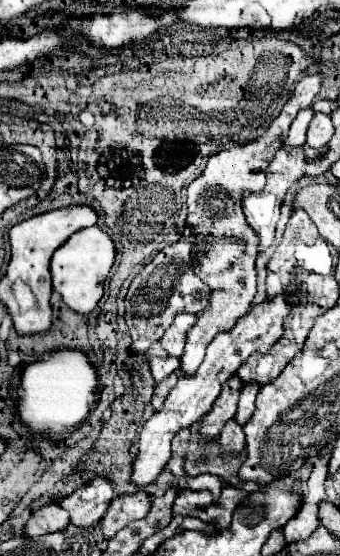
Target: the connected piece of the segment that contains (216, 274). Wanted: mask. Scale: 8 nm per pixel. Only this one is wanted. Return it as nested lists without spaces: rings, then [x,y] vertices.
[[[309,75],[303,77],[289,101],[283,105],[281,113],[267,125],[265,133],[255,141],[219,151],[209,157],[205,171],[193,179],[187,187],[187,225],[195,235],[203,237],[205,243],[199,243],[199,251],[193,257],[193,271],[201,277],[203,283],[211,287],[209,307],[197,317],[195,325],[187,331],[185,353],[181,357],[181,373],[191,377],[205,357],[205,347],[223,331],[233,329],[235,321],[243,317],[255,297],[255,257],[259,247],[259,235],[249,227],[243,215],[243,193],[259,191],[265,185],[265,169],[271,163],[271,157],[283,147],[287,139],[289,125],[293,123],[299,109],[309,107],[319,93],[321,77]]]

